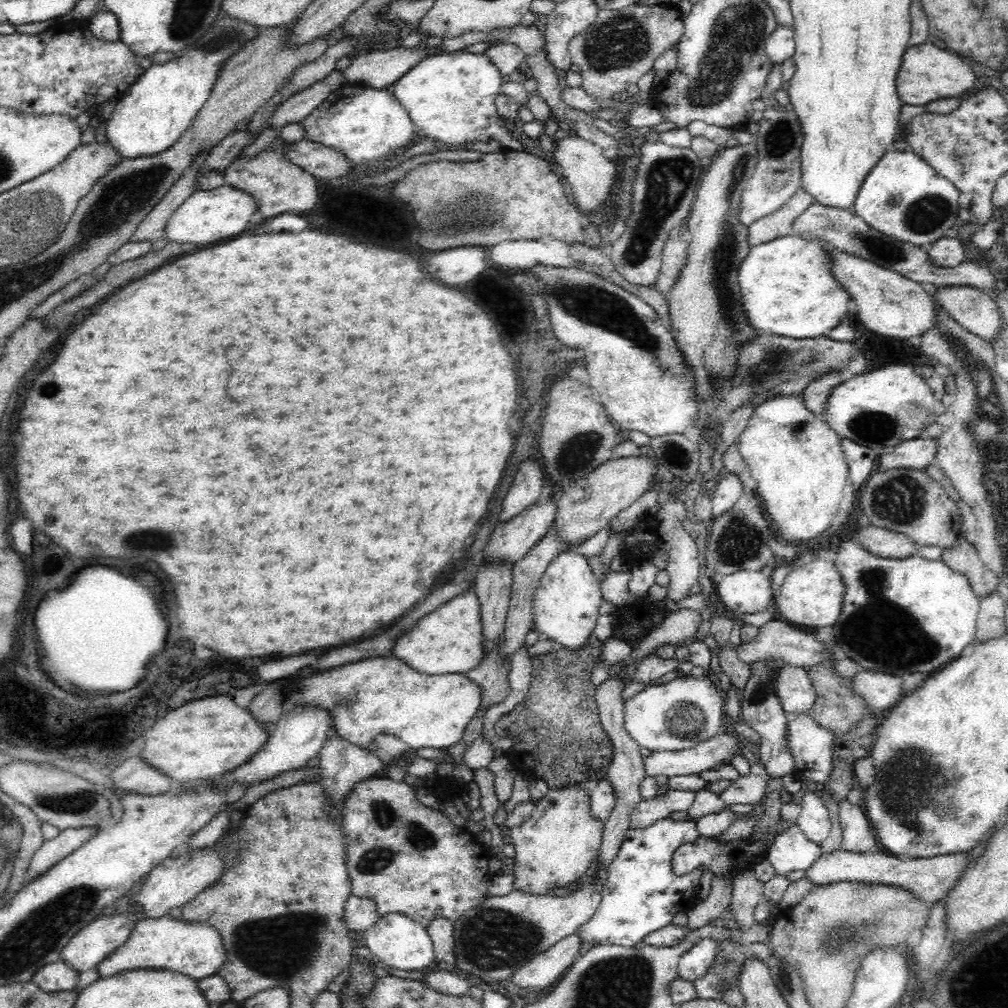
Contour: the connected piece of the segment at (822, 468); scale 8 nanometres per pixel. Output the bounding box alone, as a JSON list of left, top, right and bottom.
[738,396,849,543]

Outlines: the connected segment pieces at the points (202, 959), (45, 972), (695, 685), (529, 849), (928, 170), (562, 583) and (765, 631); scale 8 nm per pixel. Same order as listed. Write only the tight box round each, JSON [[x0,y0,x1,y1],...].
[[95,916,225,980],[33,960,78,993],[623,675,724,751],[509,785,603,896],[852,152,959,246],[531,552,603,650],[736,616,837,671]]

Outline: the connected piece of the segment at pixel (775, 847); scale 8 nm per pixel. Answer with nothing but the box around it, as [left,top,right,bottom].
[765,824,820,876]

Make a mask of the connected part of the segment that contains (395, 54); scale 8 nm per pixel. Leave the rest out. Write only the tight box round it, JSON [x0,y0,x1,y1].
[344,48,426,89]

